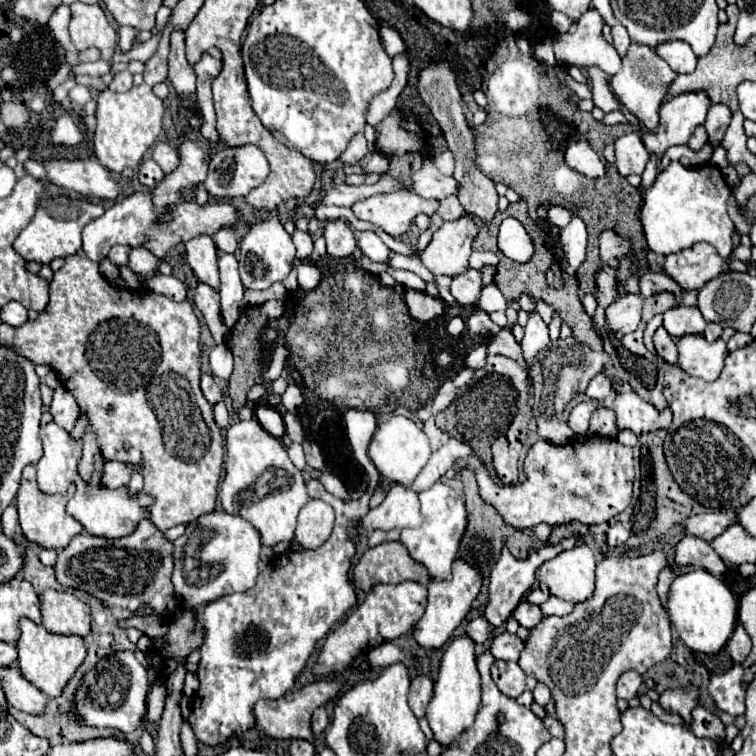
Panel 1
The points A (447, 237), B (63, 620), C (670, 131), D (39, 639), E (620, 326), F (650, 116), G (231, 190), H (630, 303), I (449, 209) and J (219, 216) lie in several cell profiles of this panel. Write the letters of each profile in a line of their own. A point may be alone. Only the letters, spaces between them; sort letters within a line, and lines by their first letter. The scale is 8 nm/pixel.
A
B
C
D
E H
F
G
I
J

